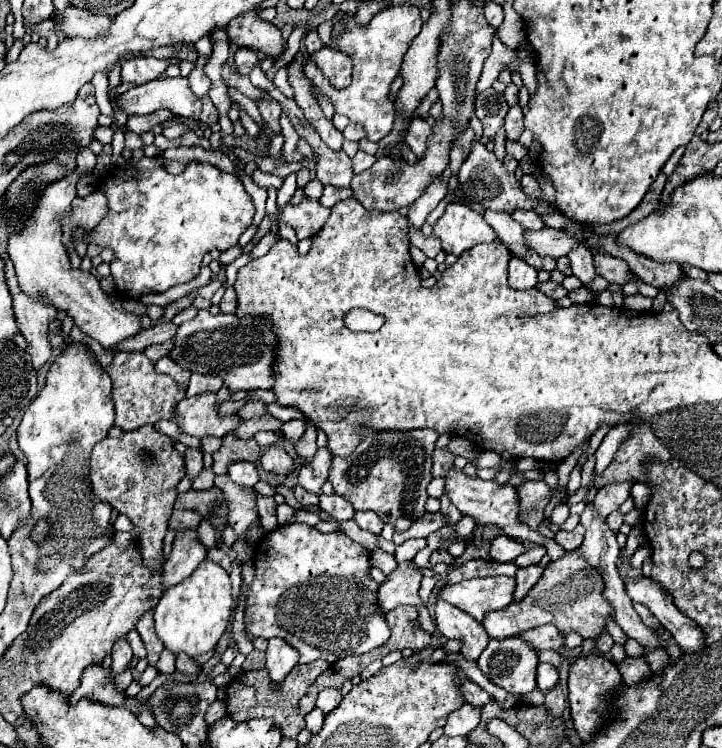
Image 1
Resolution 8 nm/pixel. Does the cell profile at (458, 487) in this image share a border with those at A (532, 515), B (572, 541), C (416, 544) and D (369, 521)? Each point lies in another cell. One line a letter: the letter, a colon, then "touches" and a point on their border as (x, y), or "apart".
A: touches (519, 501)
B: touches (559, 544)
C: apart
D: apart

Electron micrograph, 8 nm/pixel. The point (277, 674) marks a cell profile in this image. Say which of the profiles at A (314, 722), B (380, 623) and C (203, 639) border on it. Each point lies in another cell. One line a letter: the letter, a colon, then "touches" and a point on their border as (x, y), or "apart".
A: apart
B: touches (288, 645)
C: apart

